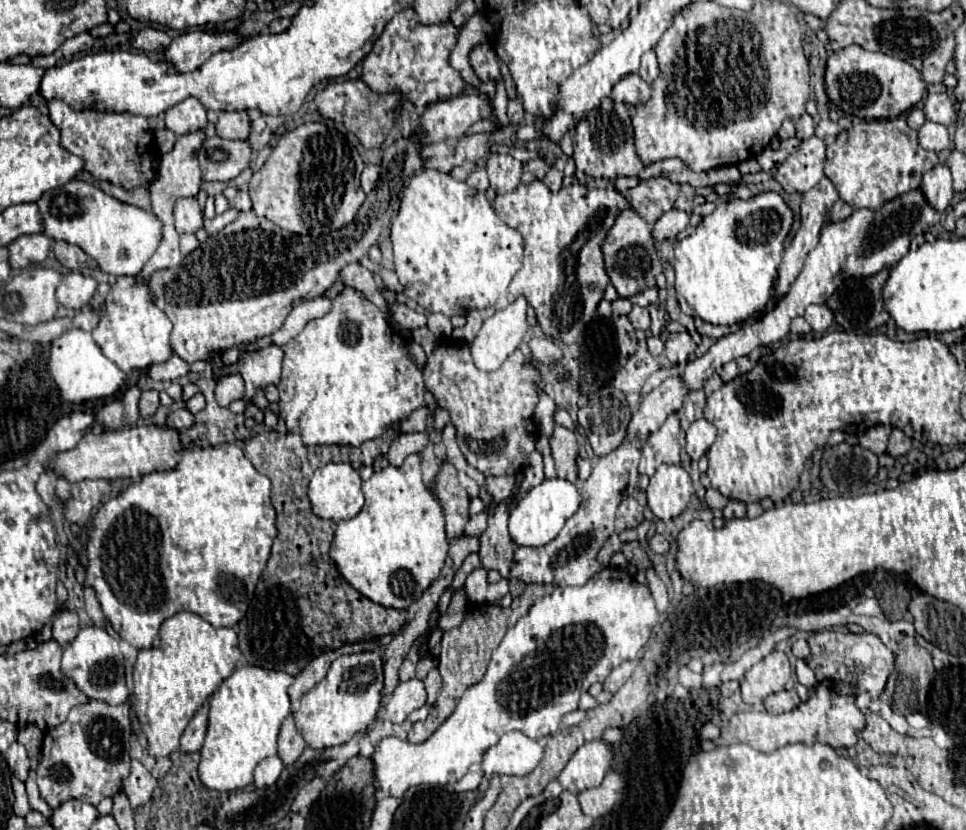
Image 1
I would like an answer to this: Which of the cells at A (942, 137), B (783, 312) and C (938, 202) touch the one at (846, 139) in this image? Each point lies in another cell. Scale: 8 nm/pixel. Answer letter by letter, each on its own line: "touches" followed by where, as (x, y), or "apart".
A: touches (921, 145)
B: touches (887, 200)
C: touches (925, 173)

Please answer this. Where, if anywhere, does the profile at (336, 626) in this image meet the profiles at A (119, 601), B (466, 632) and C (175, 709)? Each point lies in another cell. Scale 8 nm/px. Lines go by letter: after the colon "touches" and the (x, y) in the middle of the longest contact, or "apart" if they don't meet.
A: touches (270, 549)
B: apart
C: touches (238, 645)

